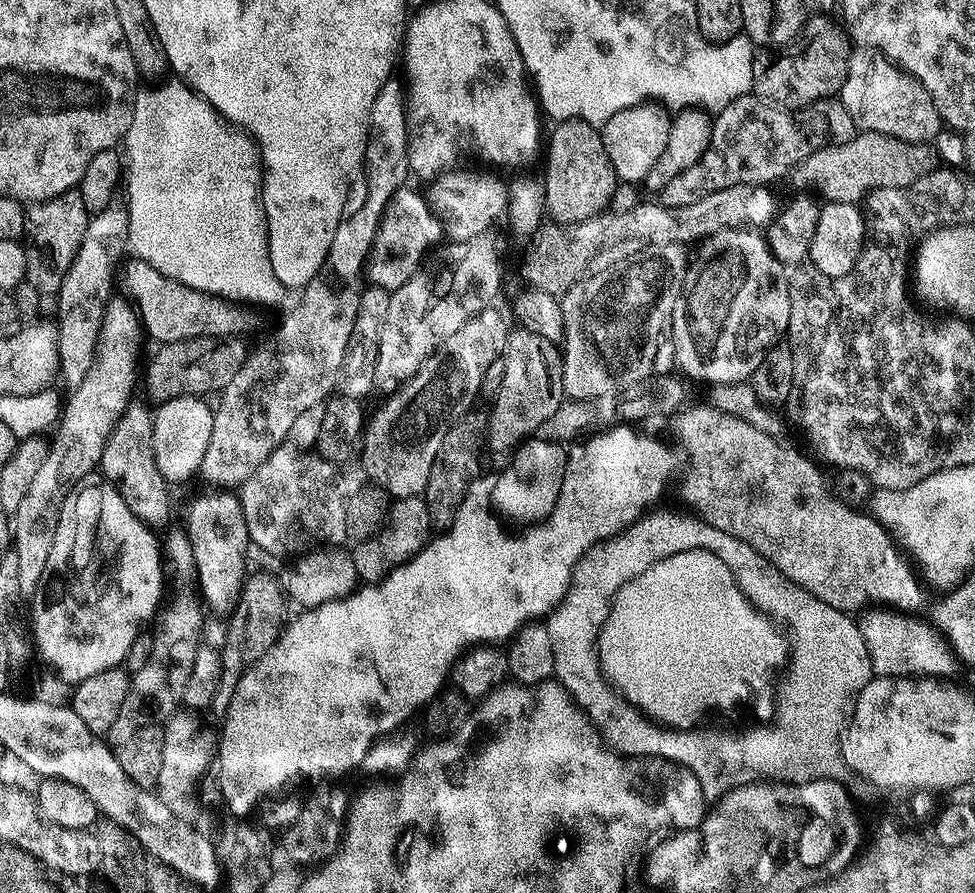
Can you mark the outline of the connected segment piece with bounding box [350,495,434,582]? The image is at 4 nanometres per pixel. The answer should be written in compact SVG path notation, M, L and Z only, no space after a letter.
M423 495L402 496L391 505L386 523L371 536L359 541L351 549L354 566L359 579L364 582L379 582L392 575L401 564L412 559L434 532L434 521Z

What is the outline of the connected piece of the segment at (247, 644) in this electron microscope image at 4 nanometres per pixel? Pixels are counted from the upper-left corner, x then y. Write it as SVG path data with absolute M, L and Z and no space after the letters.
M254 572L245 579L244 589L240 592L240 601L230 614L229 620L232 621L229 622L228 633L224 636L224 645L219 645L218 648L220 685L214 694L211 707L213 713L227 713L242 674L246 674L246 670L250 670L250 666L254 666L254 662L258 662L258 658L262 658L262 654L266 654L266 650L270 650L276 644L286 624L284 611L287 610L288 604L290 605L290 600L282 580L280 582L278 577L271 576L268 572Z

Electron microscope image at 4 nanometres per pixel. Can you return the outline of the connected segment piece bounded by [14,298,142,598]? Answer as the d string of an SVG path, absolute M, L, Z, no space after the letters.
M109 299L104 311L100 337L96 343L96 357L90 370L83 383L71 393L68 405L66 403L63 405L62 415L55 429L56 437L51 437L45 461L38 467L38 474L35 475L34 483L26 493L26 498L22 498L22 506L18 506L18 510L14 513L14 551L18 558L18 586L20 595L24 598L32 598L40 591L46 562L50 562L50 550L54 550L54 534L58 534L58 522L62 518L64 504L77 487L91 477L88 475L94 470L97 471L108 435L112 433L112 427L116 425L120 415L128 409L133 399L132 387L136 384L136 343L140 340L140 334L142 336L142 325L135 307L127 299L116 299Z

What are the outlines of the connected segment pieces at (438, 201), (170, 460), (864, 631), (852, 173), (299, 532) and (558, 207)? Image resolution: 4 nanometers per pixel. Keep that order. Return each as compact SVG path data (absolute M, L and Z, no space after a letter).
M445 170L442 175L435 177L431 181L432 184L426 191L426 199L428 204L436 213L436 217L444 226L444 236L453 240L453 245L459 246L467 244L468 241L485 235L489 231L488 228L496 219L503 217L508 211L508 197L510 188L507 183L505 185L498 177L497 173L492 170L480 170L484 172L460 172L461 170Z
M175 396L155 409L152 417L152 449L154 462L158 462L158 470L164 480L188 480L200 472L206 458L206 446L210 446L210 430L214 430L214 408L208 402L199 396Z
M868 610L859 617L860 633L870 654L873 673L877 676L951 677L958 665L951 647L931 623L923 624L908 616L911 615L896 610Z
M861 131L845 144L831 143L809 154L792 169L790 180L800 190L820 188L825 201L851 204L879 188L910 188L932 169L937 167L938 157L928 144L906 142L890 134Z
M296 446L274 449L270 458L266 458L266 462L262 462L262 466L254 470L254 474L250 474L250 478L246 478L246 482L238 489L249 541L272 556L295 557L313 546L324 546L329 542L336 542L332 540L345 539L348 531L348 504L346 498L344 500L344 488L340 485L340 472L341 469L325 456L311 451L301 450Z
M561 120L555 125L552 138L547 139L548 170L542 175L544 185L544 206L547 215L557 224L580 224L601 215L611 205L612 195L616 192L618 181L616 171L606 154L606 146L601 129L584 120Z

